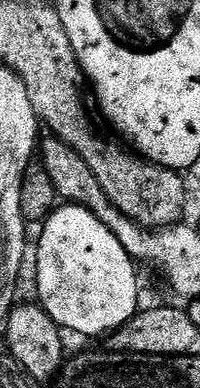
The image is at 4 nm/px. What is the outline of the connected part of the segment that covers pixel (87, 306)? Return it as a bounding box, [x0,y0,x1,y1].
[36,205,141,337]

